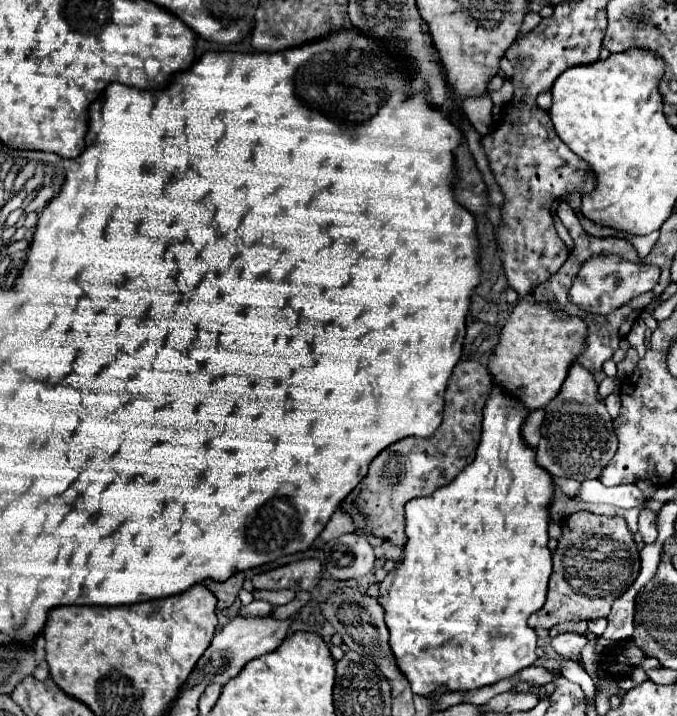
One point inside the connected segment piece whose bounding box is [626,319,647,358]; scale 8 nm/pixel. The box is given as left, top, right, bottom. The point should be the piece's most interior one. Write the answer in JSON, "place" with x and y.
{"place":[636,337]}

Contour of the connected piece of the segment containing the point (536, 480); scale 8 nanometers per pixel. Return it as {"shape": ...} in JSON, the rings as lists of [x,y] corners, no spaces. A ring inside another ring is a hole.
{"shape":[[[492,383],[492,391],[488,395],[484,407],[484,423],[482,423],[482,439],[476,449],[474,463],[470,463],[450,485],[440,487],[436,493],[428,497],[418,497],[408,501],[404,507],[406,511],[406,545],[402,551],[402,559],[396,563],[394,573],[388,573],[386,579],[380,583],[380,605],[386,609],[386,625],[390,629],[390,647],[396,655],[400,671],[408,677],[412,691],[418,695],[430,695],[440,687],[450,691],[470,691],[484,685],[492,685],[500,679],[506,679],[524,667],[530,667],[536,661],[536,631],[528,627],[526,619],[538,611],[546,601],[546,587],[552,573],[552,553],[548,551],[548,523],[550,523],[550,503],[554,497],[554,479],[546,469],[540,469],[536,463],[536,449],[532,449],[522,437],[522,425],[528,417],[526,405],[512,397],[504,387]]]}

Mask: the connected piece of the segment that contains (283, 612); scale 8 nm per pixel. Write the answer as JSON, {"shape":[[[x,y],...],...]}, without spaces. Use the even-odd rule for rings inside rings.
{"shape":[[[296,593],[294,601],[282,605],[282,607],[276,607],[276,609],[272,611],[272,615],[274,615],[276,619],[288,619],[288,617],[292,617],[292,615],[302,607],[302,601],[308,601],[308,595],[304,593],[304,597],[302,597],[302,593]]]}

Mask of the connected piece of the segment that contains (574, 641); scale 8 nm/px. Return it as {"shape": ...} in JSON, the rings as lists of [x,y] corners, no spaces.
{"shape":[[[560,633],[558,637],[552,639],[552,647],[556,649],[556,653],[564,657],[578,657],[586,643],[588,639],[580,633]]]}

